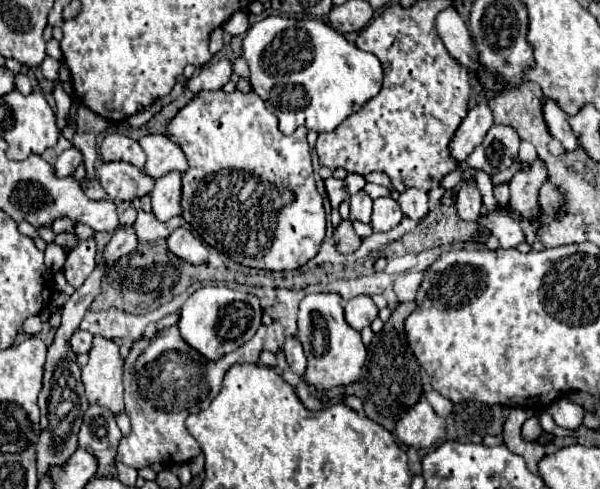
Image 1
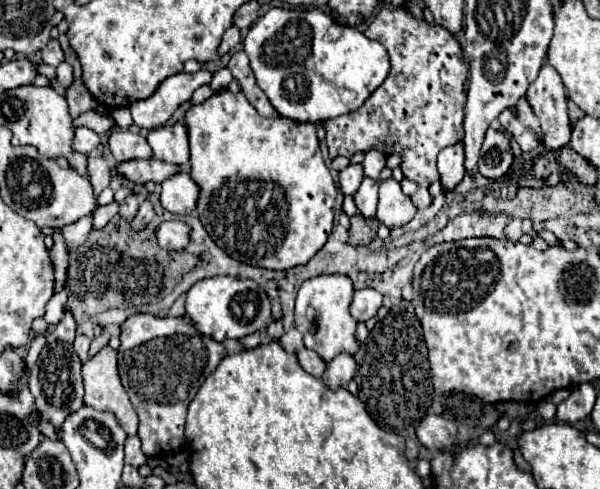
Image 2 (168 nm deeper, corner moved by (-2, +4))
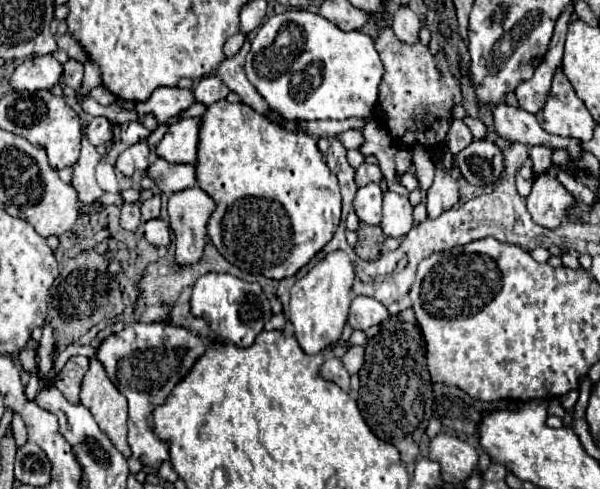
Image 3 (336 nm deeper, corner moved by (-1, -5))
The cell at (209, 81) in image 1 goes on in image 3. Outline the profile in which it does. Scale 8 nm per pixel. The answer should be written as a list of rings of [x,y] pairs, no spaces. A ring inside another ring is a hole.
[[[161,86],[157,88],[151,96],[149,102],[139,102],[135,104],[135,112],[141,114],[153,114],[159,124],[165,124],[167,120],[179,116],[183,110],[187,110],[195,102],[193,90],[191,88],[167,88]]]

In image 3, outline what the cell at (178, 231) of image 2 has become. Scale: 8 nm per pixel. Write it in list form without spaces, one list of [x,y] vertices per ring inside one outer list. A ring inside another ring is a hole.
[[[159,218],[145,222],[145,238],[149,244],[157,246],[157,248],[167,248],[171,244],[171,232],[169,226],[165,222],[161,222]]]

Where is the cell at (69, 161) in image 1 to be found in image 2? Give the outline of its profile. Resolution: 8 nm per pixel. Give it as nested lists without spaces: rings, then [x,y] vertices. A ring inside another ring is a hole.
[[[76,127],[76,137],[74,137],[72,145],[74,145],[74,149],[78,153],[88,155],[92,149],[98,147],[98,143],[100,143],[100,135],[98,133],[94,133],[88,127]]]

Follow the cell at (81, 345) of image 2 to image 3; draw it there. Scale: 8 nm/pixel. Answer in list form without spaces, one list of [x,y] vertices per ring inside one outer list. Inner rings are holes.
[[[71,356],[69,362],[61,370],[61,382],[57,382],[57,388],[73,404],[79,404],[79,388],[87,368],[89,368],[89,358]]]

